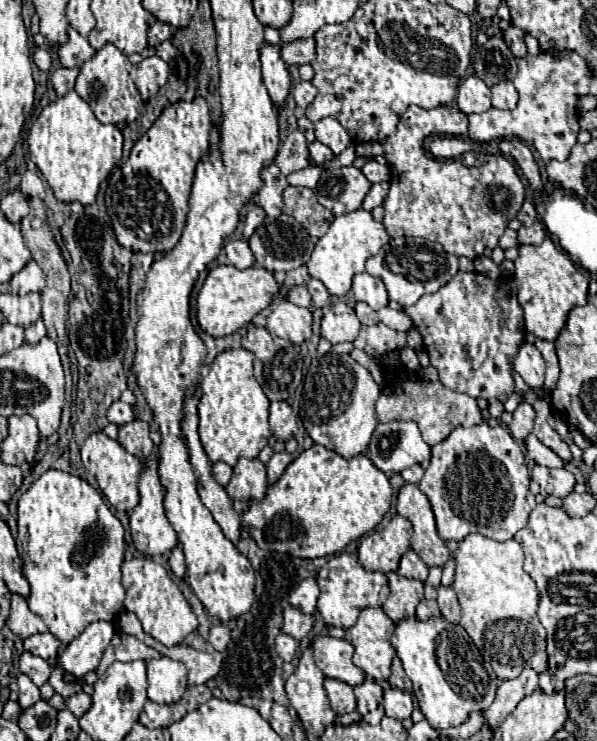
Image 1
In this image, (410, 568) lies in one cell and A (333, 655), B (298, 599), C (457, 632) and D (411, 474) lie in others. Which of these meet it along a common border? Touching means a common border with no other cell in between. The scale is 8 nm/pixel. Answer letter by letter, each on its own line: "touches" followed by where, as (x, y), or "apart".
A: apart
B: apart
C: apart
D: apart

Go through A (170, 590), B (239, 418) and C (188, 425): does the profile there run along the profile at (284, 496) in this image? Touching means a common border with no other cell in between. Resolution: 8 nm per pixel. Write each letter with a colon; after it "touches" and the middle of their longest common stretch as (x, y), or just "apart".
A: apart
B: apart
C: touches (241, 523)

